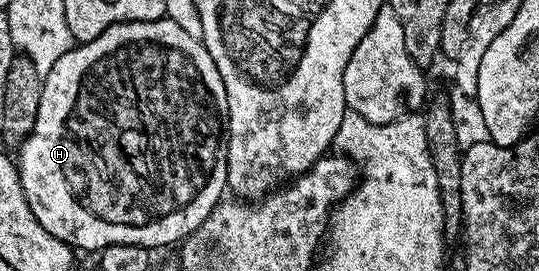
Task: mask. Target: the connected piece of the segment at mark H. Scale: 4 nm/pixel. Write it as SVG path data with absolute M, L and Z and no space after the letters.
M166 16L158 21L125 21L108 27L96 39L75 44L73 49L60 55L52 71L45 74L40 95L40 111L36 111L34 130L16 153L18 174L24 187L24 195L28 199L28 207L32 207L32 215L40 219L40 227L44 227L48 235L78 251L101 251L112 243L142 245L151 251L157 250L157 245L177 246L206 222L210 212L227 192L227 130L224 128L227 121L228 95L224 91L224 79L220 79L220 71L216 71L216 63L212 63L212 55L208 55L201 41L192 39L192 35L187 35L177 23L172 23Z

